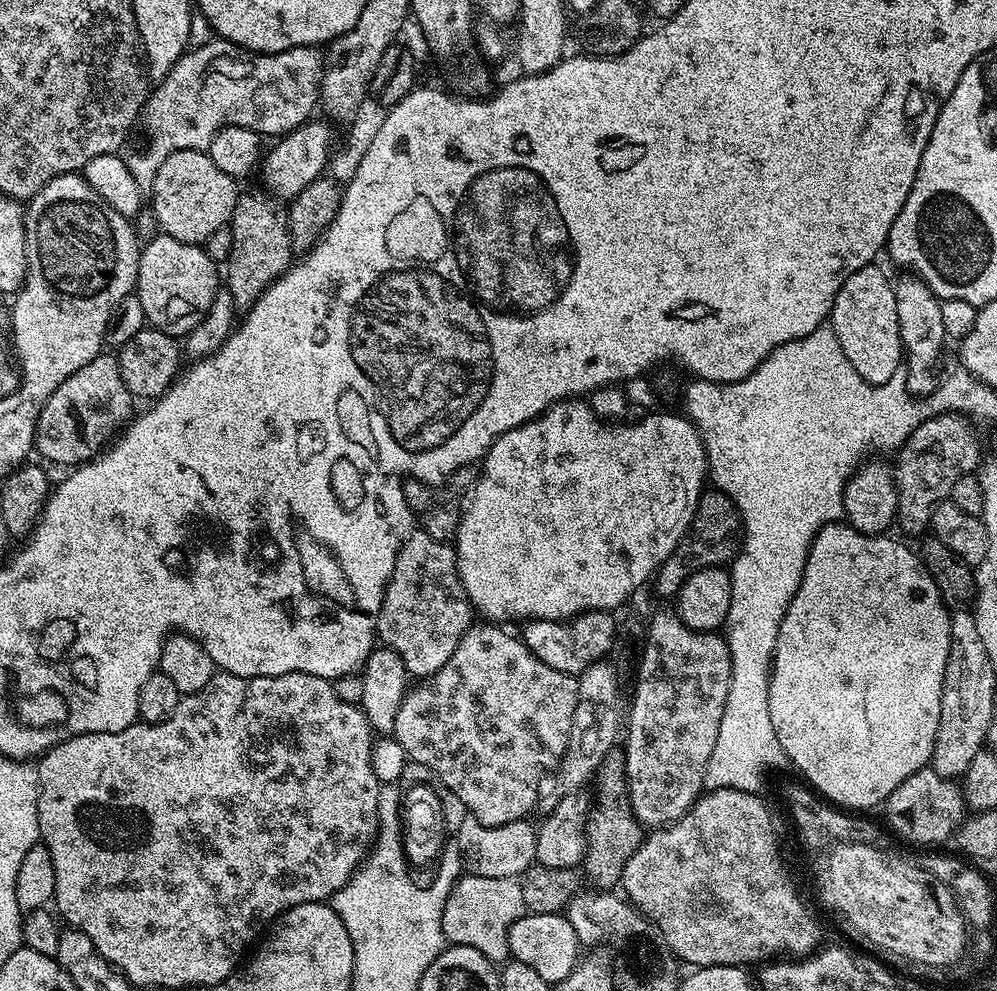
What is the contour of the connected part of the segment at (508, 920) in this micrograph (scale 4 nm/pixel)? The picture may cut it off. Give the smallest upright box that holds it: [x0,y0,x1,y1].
[442,875,526,962]

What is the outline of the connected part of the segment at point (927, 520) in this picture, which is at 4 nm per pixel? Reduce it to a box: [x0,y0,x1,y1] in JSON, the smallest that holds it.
[894,412,981,532]

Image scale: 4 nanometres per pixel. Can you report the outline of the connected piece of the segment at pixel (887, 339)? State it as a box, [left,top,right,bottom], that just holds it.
[828,265,904,385]

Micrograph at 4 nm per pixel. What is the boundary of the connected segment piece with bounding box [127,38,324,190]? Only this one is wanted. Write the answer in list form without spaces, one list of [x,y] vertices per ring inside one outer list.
[[[211,38],[205,44],[189,47],[182,53],[178,62],[149,91],[142,109],[142,124],[148,131],[148,145],[141,152],[127,157],[128,169],[138,182],[141,190],[151,189],[158,174],[158,166],[178,150],[195,146],[207,150],[214,134],[226,125],[246,126],[246,130],[259,132],[261,137],[279,138],[292,132],[298,126],[308,123],[317,111],[320,99],[320,79],[324,73],[324,56],[319,47],[291,48],[285,52],[251,52],[239,48],[228,40]]]

